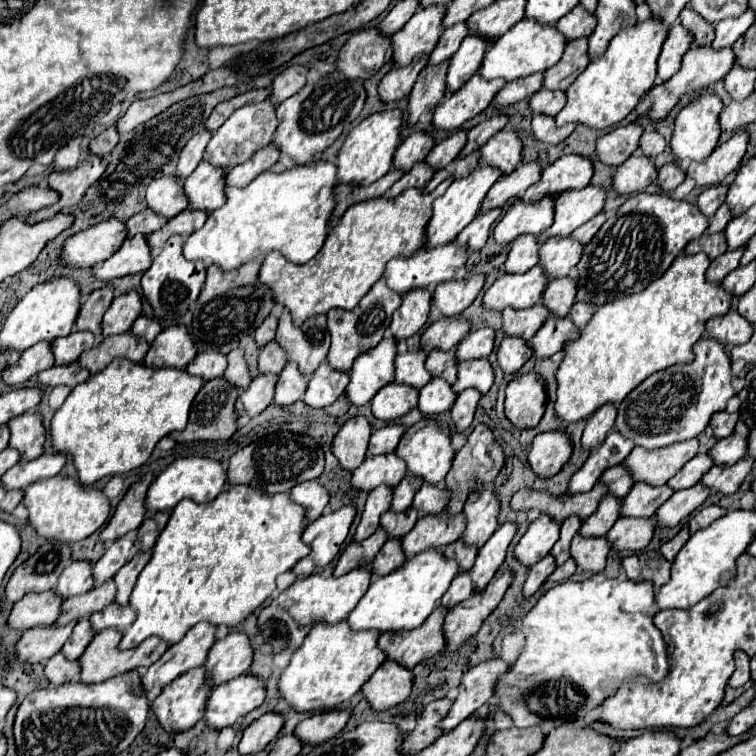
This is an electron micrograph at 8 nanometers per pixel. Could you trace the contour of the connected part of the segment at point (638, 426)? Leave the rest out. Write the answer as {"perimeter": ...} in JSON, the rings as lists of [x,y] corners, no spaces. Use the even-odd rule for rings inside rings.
{"perimeter":[[[698,340],[694,346],[694,362],[670,366],[670,370],[652,374],[642,386],[636,386],[630,392],[630,398],[618,406],[614,426],[624,438],[630,438],[636,446],[646,450],[696,438],[708,426],[710,416],[724,410],[726,402],[734,396],[730,380],[730,358],[724,346],[716,340]],[[698,370],[702,374],[694,376]]]}

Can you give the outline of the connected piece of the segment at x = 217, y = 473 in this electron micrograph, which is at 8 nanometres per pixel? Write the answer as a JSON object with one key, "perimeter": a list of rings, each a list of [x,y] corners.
{"perimeter":[[[178,458],[168,468],[164,468],[150,484],[146,496],[146,510],[152,514],[166,512],[172,510],[184,498],[194,500],[198,504],[208,504],[222,492],[224,484],[226,484],[226,470],[220,466],[220,462],[212,458]]]}

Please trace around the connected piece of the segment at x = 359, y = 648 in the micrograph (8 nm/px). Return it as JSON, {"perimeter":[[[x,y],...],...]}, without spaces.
{"perimeter":[[[348,622],[340,624],[316,624],[306,636],[300,650],[292,654],[288,668],[278,682],[278,694],[298,712],[322,712],[338,708],[352,698],[362,684],[374,674],[374,670],[386,660],[386,654],[376,646],[378,634],[374,630],[352,632]]]}

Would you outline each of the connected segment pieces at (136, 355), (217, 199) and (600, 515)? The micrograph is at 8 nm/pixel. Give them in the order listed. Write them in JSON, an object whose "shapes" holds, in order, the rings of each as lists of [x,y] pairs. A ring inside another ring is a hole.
{"shapes":[[[[126,332],[126,334],[118,334],[118,336],[112,336],[112,338],[98,342],[98,346],[94,346],[92,350],[84,352],[78,358],[78,364],[82,368],[90,370],[90,374],[98,374],[114,358],[126,358],[126,360],[132,360],[134,364],[138,364],[138,362],[142,362],[146,352],[148,352],[146,340]]],[[[200,162],[196,170],[184,180],[188,210],[212,212],[224,206],[224,176],[226,170],[216,168],[208,162]]],[[[606,494],[602,500],[600,500],[600,506],[598,510],[586,518],[580,526],[580,534],[582,536],[592,536],[592,538],[598,538],[598,536],[606,536],[606,532],[614,526],[614,522],[620,518],[618,516],[618,510],[620,510],[620,500],[614,498],[612,494]]]]}

